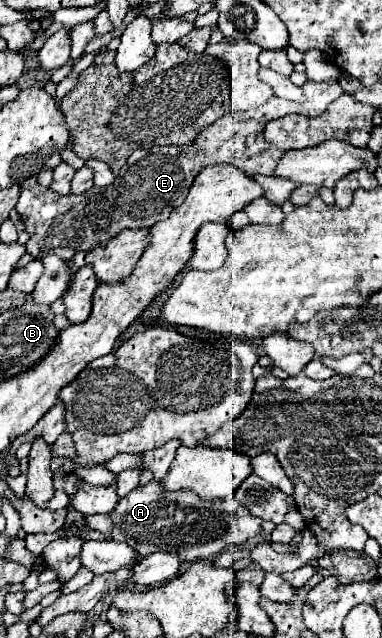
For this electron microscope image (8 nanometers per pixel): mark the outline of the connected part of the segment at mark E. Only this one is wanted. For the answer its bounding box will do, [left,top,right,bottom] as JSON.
[17,81,341,261]

